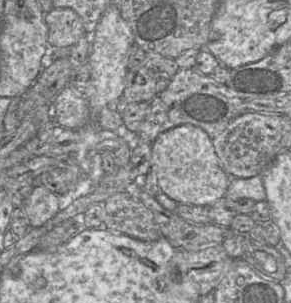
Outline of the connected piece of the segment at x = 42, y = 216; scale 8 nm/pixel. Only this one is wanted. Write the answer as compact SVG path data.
M36 185L23 200L21 208L24 211L31 228L45 225L59 211L59 200L42 185Z

